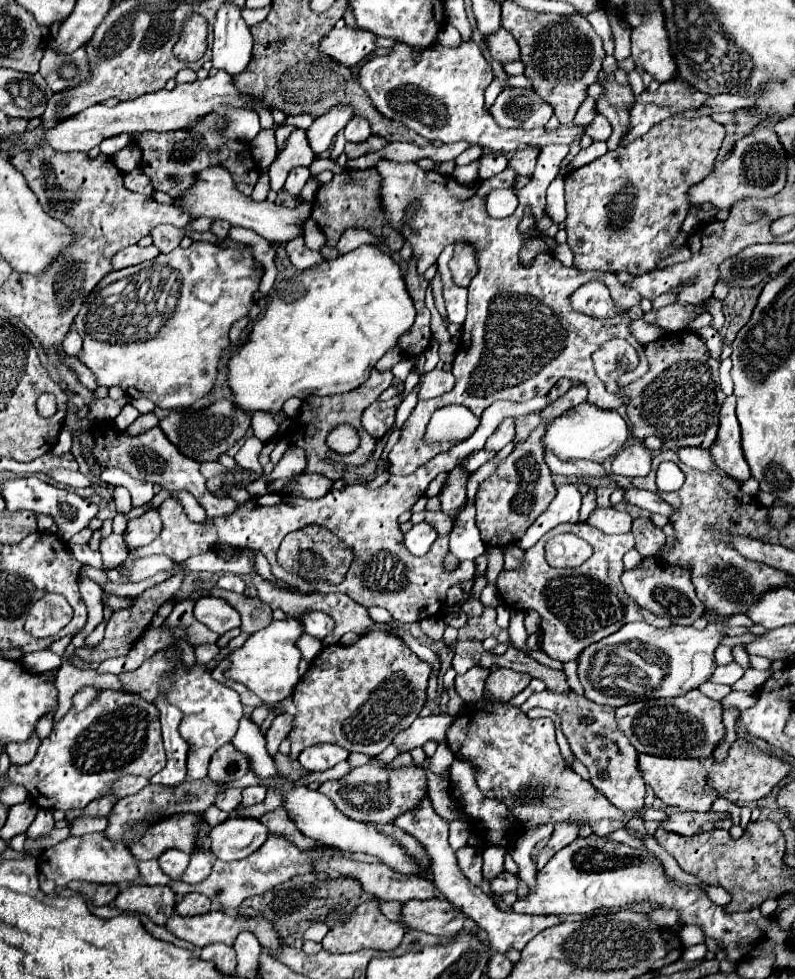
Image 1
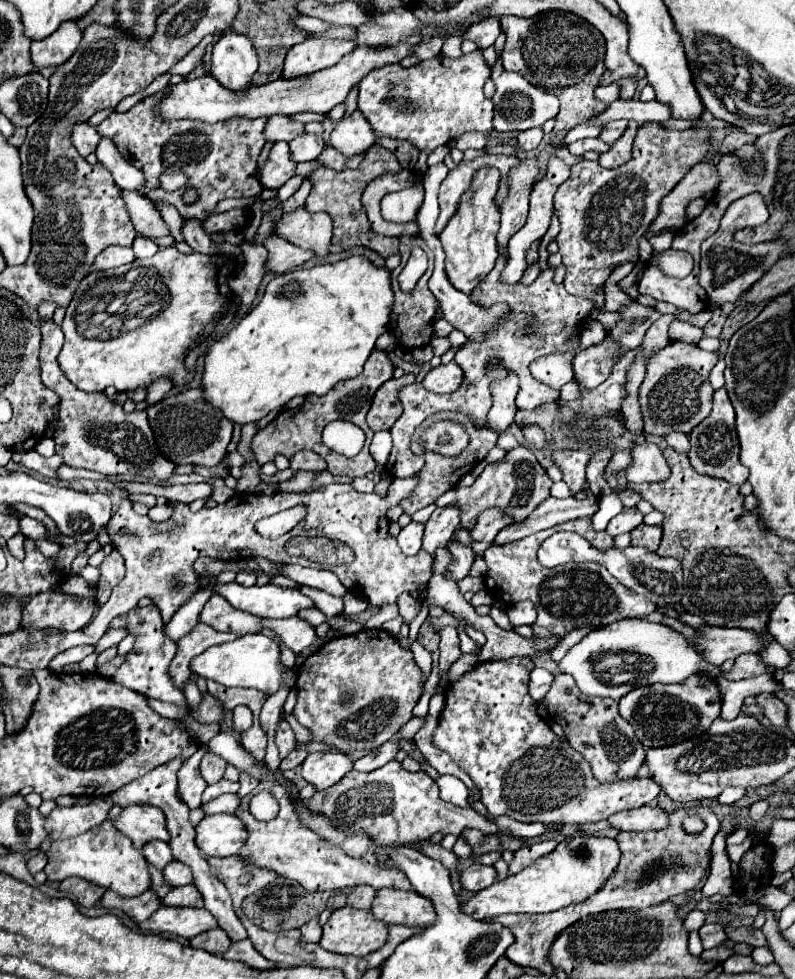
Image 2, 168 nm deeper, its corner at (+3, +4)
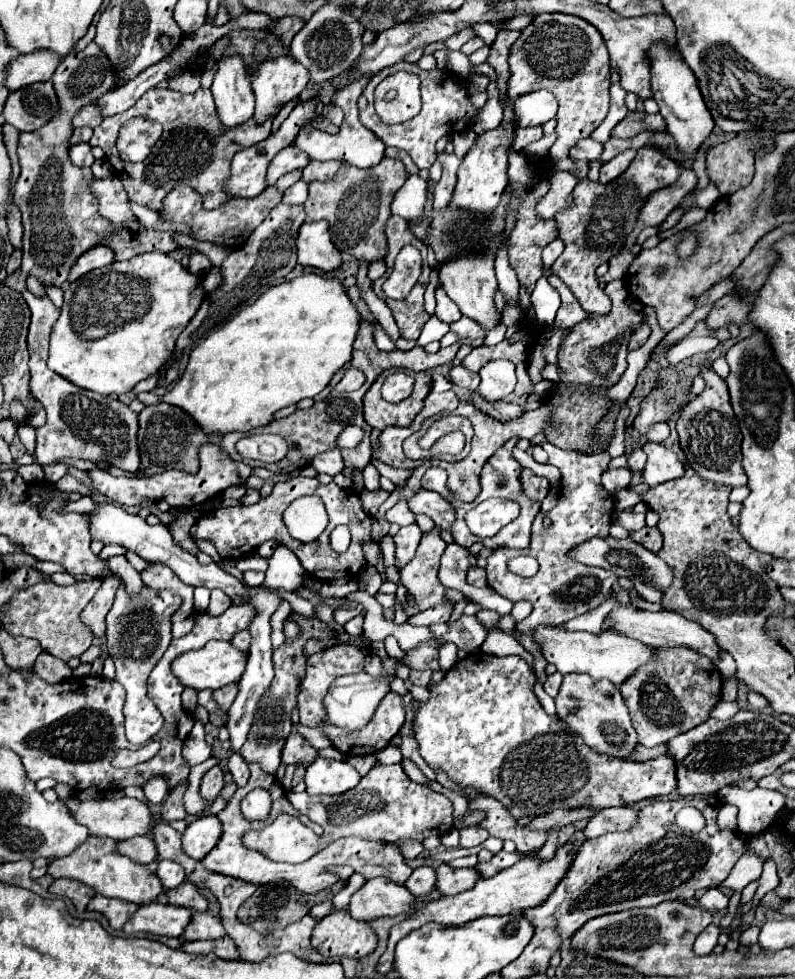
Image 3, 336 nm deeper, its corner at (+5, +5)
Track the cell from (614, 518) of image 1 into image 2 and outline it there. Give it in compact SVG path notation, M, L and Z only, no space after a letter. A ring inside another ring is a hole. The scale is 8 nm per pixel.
M632 507L632 509L624 509L622 513L618 513L610 523L608 523L608 533L610 535L620 535L620 533L630 533L634 527L638 527L642 523L644 515Z

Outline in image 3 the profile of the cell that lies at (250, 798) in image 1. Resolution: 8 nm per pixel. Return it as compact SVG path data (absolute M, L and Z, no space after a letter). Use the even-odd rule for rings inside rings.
M232 754L232 756L228 758L228 768L230 768L232 776L234 776L234 782L236 782L236 786L238 786L238 788L246 786L250 772L248 772L246 760L244 760L240 754Z

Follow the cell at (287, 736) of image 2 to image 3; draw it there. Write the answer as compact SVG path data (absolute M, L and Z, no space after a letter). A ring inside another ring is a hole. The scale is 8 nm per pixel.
M290 734L286 738L286 748L282 748L282 762L284 764L300 764L308 766L316 758L316 748L310 746L310 742L300 734Z

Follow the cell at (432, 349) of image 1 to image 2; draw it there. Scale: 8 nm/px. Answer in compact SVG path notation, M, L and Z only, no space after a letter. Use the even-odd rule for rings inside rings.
M378 431L370 443L370 455L374 457L376 465L378 467L384 467L386 465L386 459L390 455L390 449L392 449L392 437L388 431Z

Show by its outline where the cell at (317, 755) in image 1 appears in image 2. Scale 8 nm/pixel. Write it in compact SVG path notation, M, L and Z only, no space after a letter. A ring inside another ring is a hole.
M310 753L302 763L302 777L316 787L316 791L344 779L352 771L352 761L344 753Z

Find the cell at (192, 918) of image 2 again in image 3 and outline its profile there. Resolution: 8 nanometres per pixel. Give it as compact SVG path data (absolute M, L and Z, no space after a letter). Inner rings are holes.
M152 902L146 906L140 906L138 912L124 924L124 932L130 936L134 932L148 932L158 936L182 936L184 928L190 924L192 910Z

